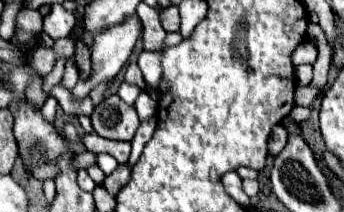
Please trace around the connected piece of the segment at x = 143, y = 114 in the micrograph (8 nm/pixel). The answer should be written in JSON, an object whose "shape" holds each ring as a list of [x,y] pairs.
{"shape":[[[140,93],[138,99],[136,99],[136,103],[134,103],[134,107],[136,107],[136,111],[138,111],[140,121],[148,121],[148,119],[152,117],[152,113],[156,111],[156,101],[152,101],[150,95]]]}

